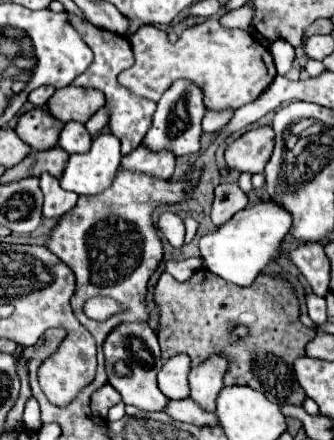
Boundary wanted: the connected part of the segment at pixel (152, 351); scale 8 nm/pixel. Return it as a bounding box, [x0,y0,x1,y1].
[104,322,168,412]

